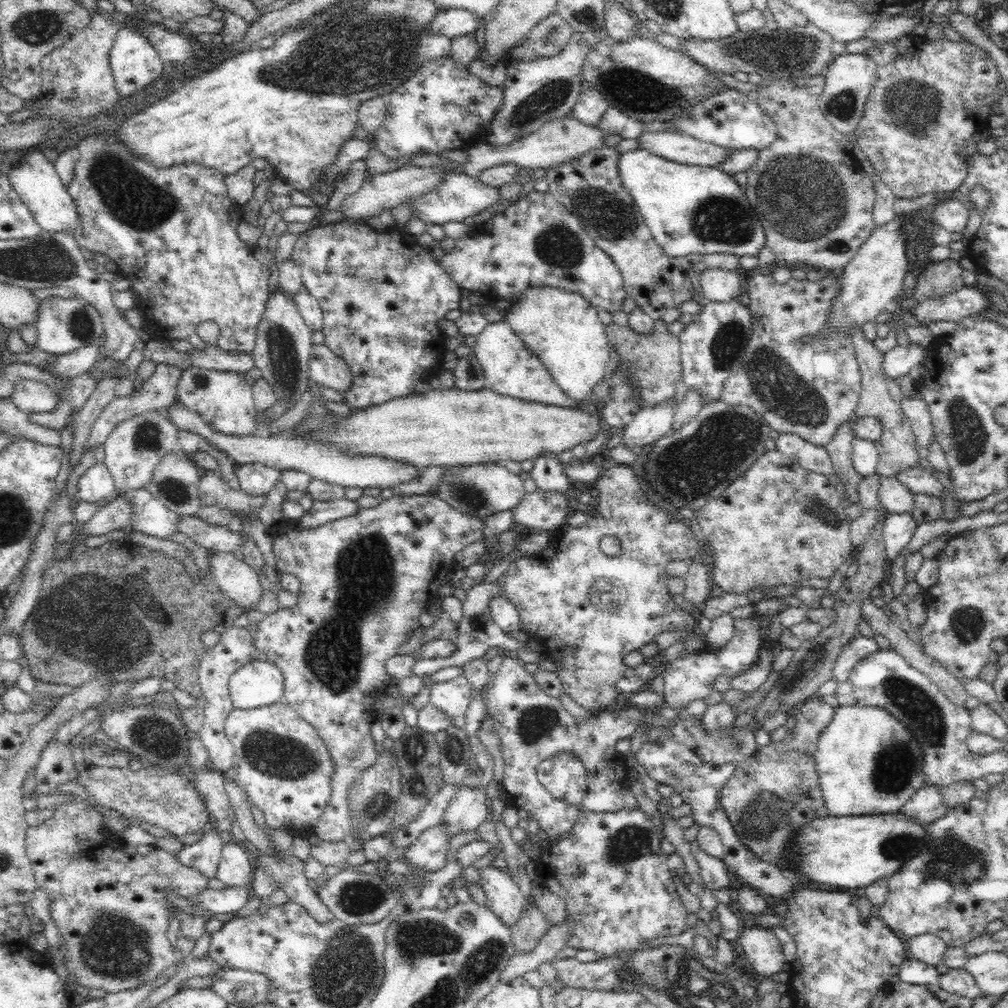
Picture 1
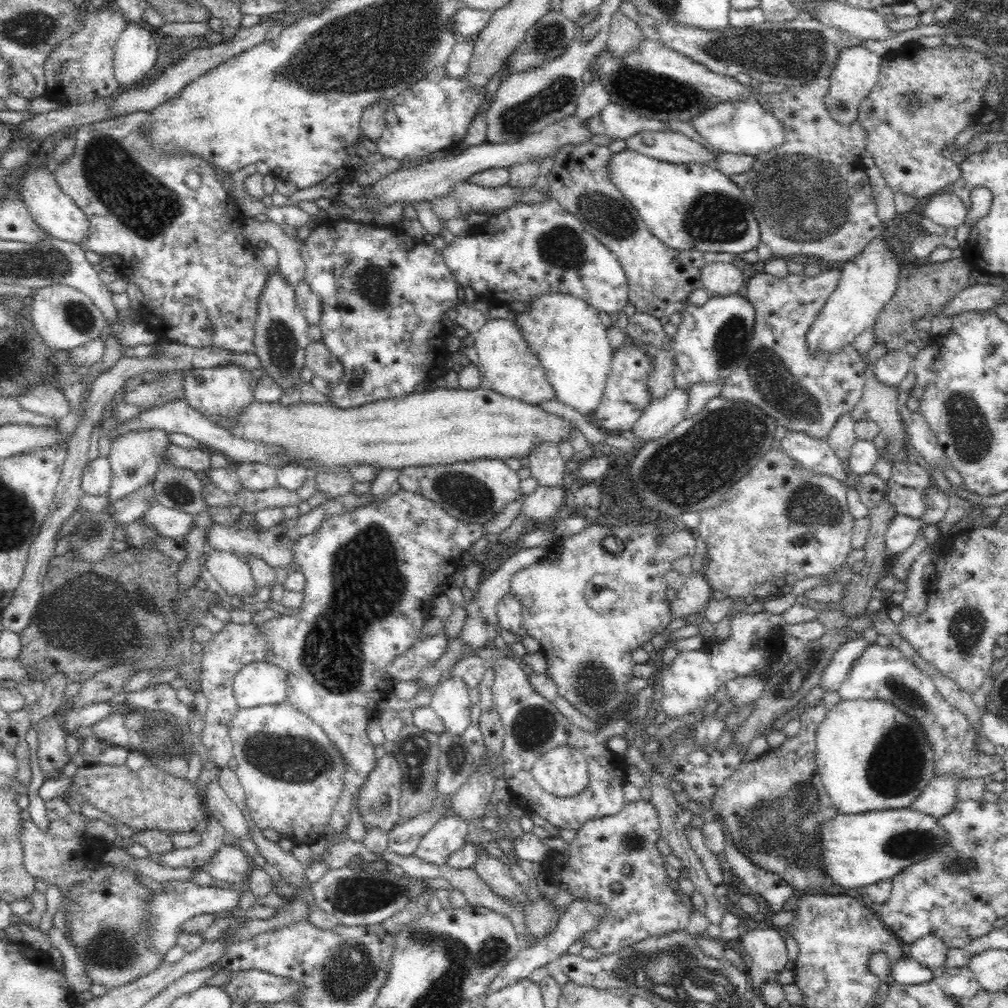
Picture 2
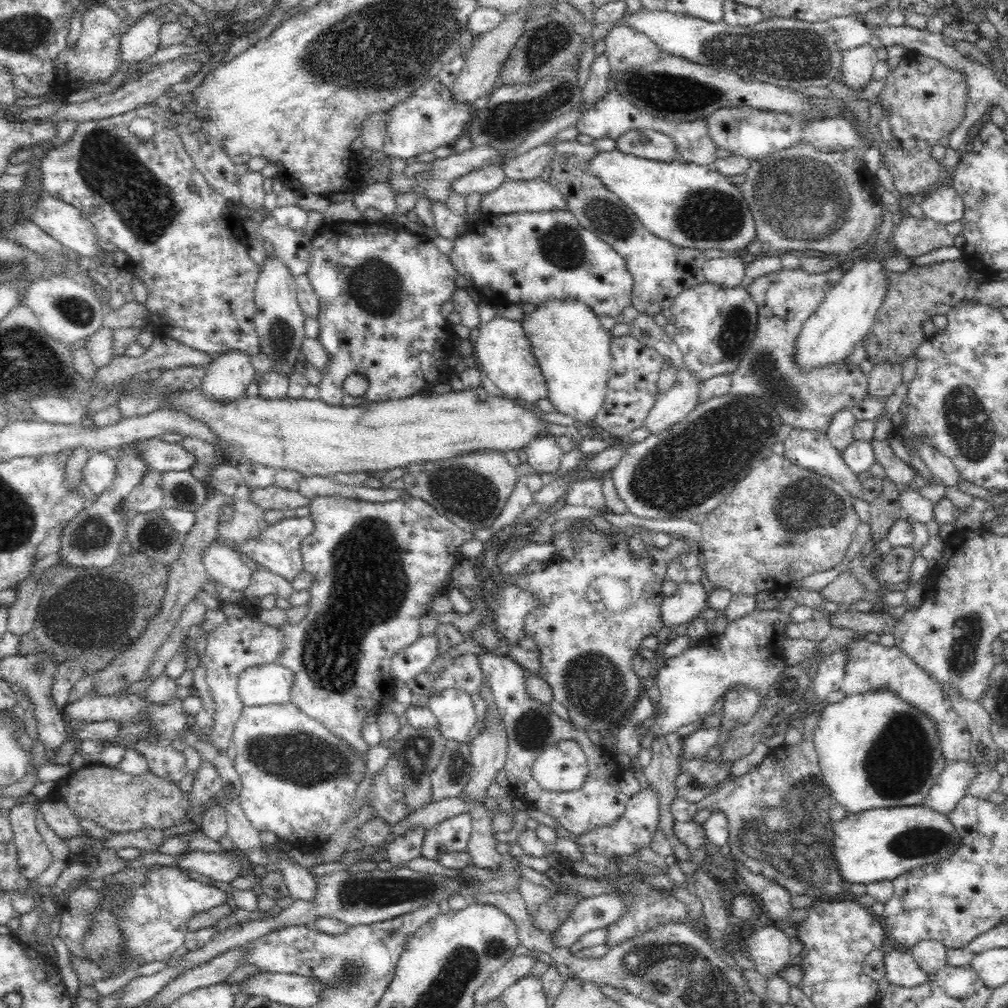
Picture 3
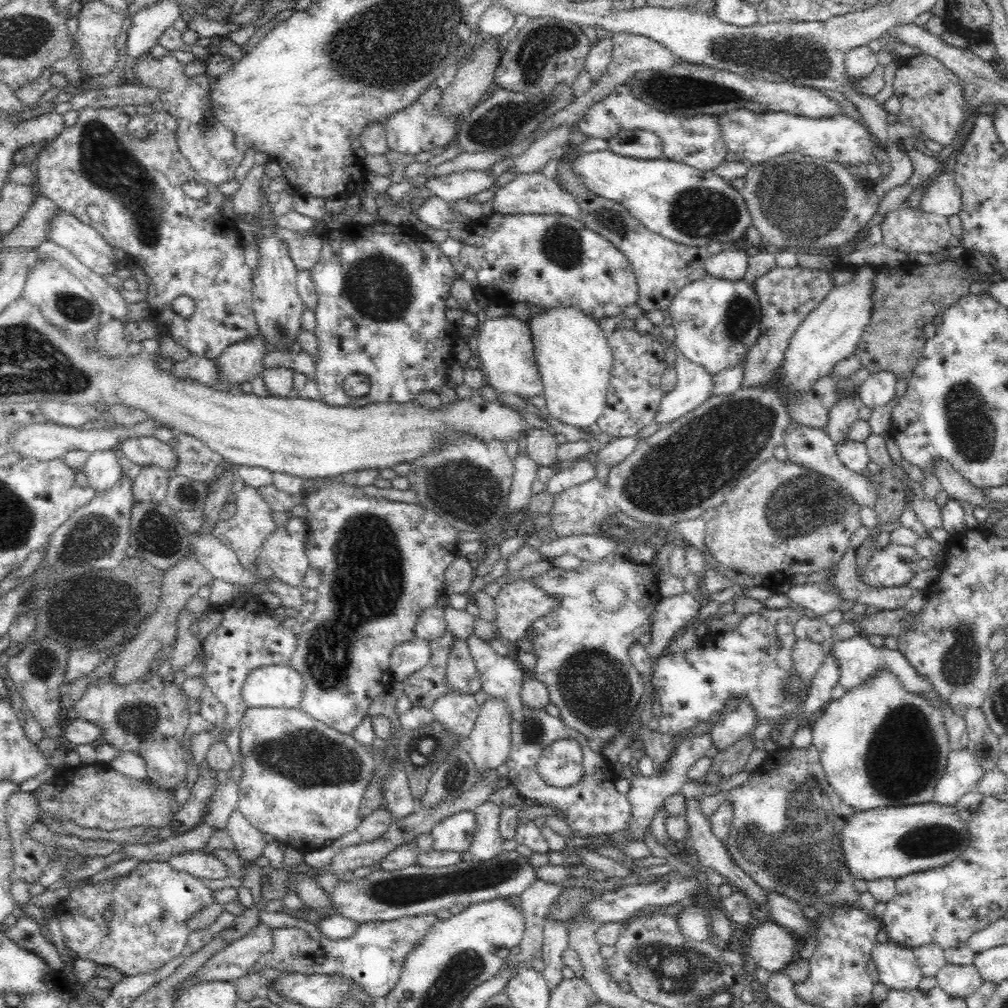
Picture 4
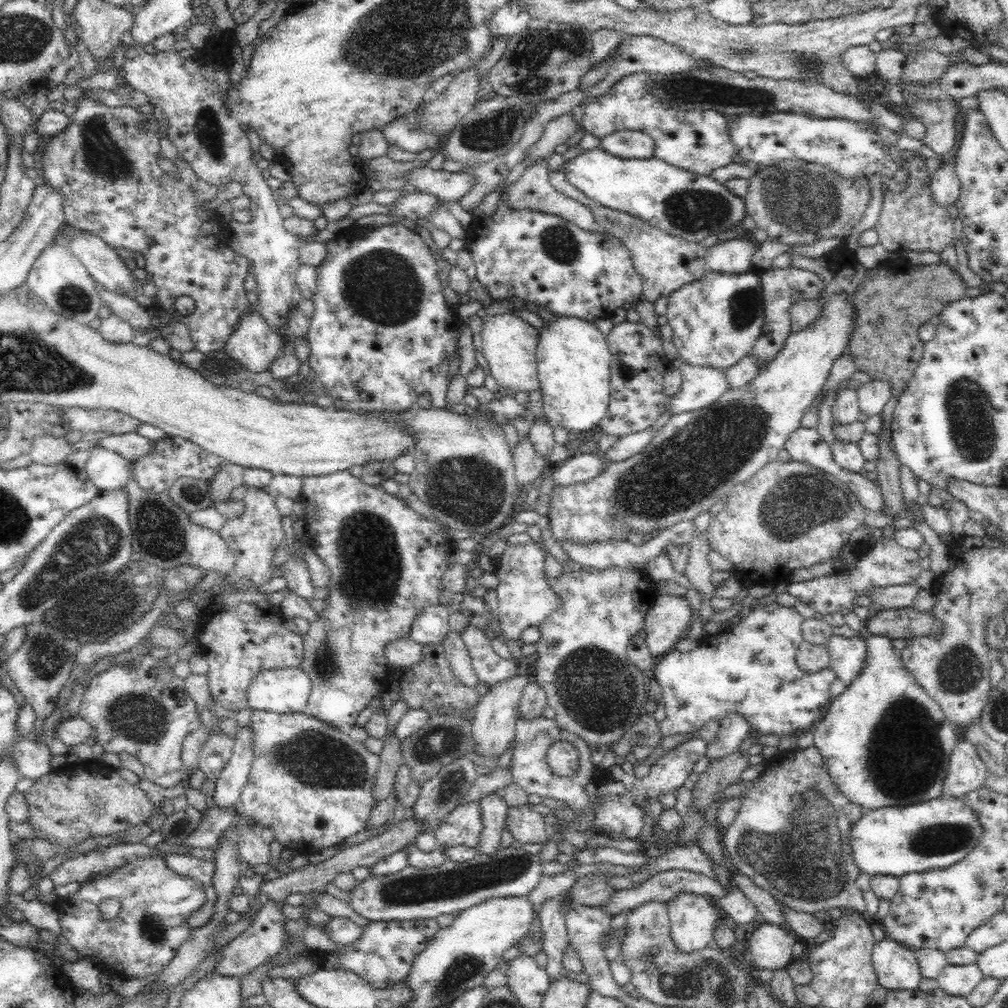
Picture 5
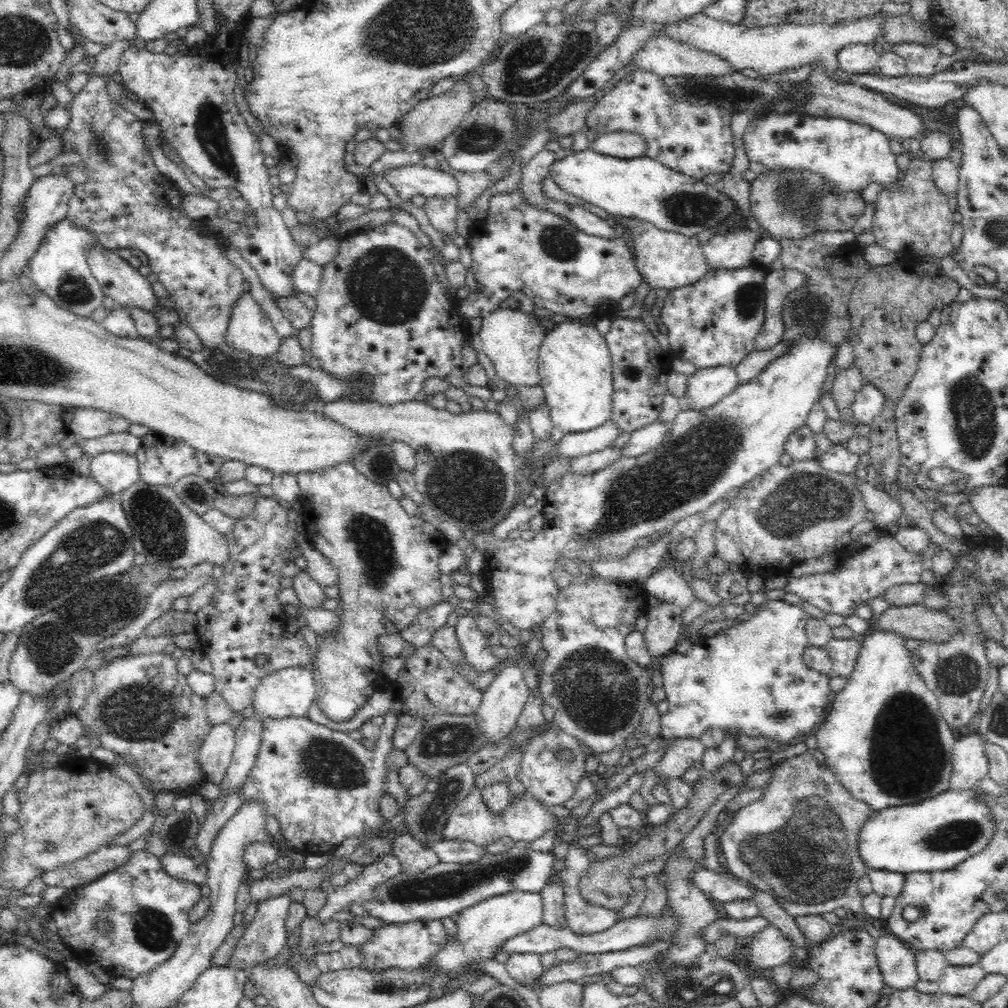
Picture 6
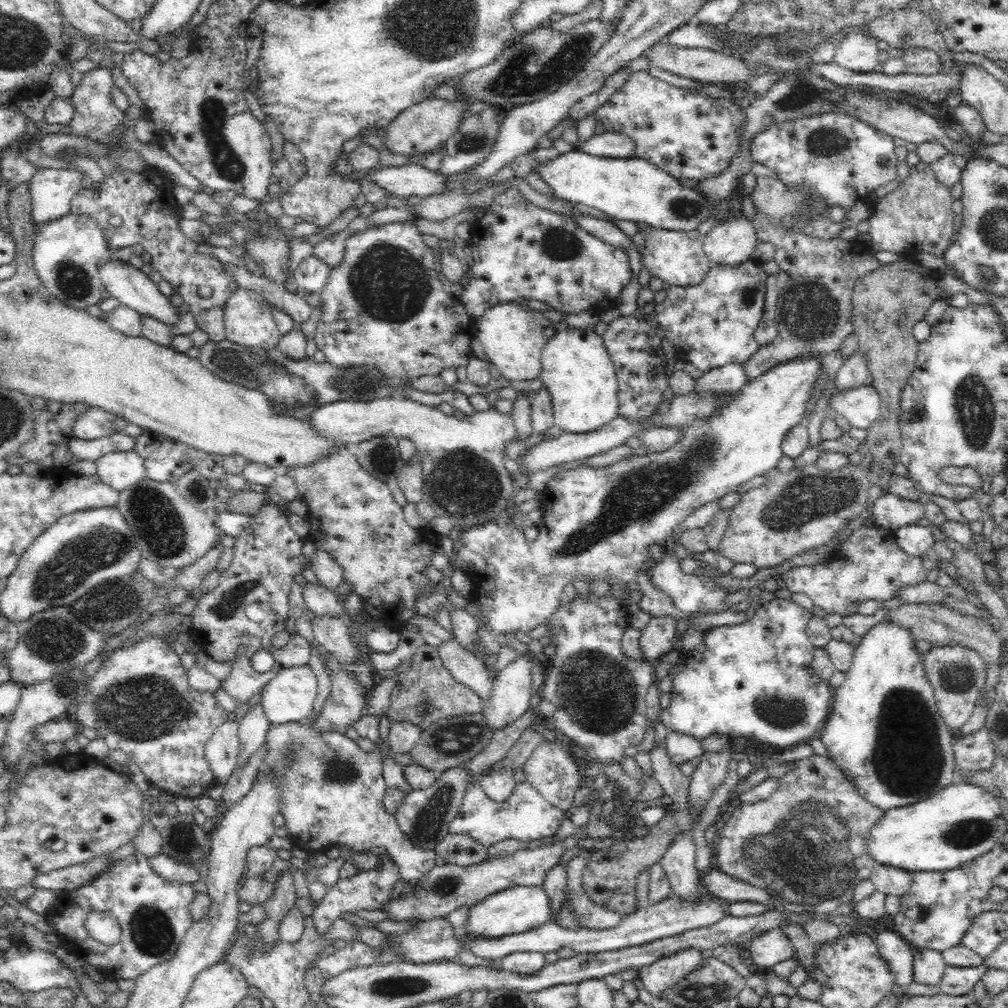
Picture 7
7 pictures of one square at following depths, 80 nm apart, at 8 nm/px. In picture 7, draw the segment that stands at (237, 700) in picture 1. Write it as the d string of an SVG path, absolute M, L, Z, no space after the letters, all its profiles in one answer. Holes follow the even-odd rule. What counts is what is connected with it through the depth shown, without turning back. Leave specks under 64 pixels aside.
M308 664L292 666L280 670L268 684L264 686L262 694L257 701L262 703L262 709L266 711L266 717L272 726L282 726L288 722L303 722L313 714L317 699L318 682Z

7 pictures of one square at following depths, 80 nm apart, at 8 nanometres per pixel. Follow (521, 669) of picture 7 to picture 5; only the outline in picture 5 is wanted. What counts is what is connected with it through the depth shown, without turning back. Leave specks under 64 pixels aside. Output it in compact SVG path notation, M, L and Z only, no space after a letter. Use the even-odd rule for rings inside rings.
M521 670L510 674L504 681L490 688L487 694L481 696L481 702L475 708L472 721L472 735L476 741L475 752L486 757L500 757L515 738L516 722L519 719L519 706L522 692L528 686L529 677Z

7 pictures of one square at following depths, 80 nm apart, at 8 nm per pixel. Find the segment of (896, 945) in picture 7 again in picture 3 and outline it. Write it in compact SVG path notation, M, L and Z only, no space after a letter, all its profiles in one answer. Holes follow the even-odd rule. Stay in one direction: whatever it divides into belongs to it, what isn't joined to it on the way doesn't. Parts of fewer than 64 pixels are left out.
M896 946L883 954L886 981L890 985L912 988L926 983L928 974L919 968L909 949Z

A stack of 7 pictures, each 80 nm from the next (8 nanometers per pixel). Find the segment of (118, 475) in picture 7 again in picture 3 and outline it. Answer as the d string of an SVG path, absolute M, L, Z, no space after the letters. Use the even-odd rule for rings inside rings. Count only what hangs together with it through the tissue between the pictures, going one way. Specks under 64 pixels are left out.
M105 451L90 453L82 474L84 482L91 488L94 496L98 496L112 486L115 476L115 461Z

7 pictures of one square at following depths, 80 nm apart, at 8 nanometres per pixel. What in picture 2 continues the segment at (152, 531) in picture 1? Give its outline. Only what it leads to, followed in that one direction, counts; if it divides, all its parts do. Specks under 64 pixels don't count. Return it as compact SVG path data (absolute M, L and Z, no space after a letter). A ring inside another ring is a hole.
M154 501L140 519L155 528L162 536L177 540L193 526L193 514L168 508L158 501Z

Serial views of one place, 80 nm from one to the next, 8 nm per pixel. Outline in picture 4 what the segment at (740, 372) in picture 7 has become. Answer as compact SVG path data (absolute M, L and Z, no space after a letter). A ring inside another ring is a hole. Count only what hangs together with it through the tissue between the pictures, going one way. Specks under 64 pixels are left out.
M679 351L674 368L677 370L676 386L664 394L653 422L668 424L682 414L704 404L713 394L713 376L702 365L689 362Z

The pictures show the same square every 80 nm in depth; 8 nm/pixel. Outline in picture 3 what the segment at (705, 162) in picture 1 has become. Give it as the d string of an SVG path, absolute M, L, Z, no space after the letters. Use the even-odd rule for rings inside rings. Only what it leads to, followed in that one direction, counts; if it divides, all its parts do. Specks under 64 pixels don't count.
M632 129L620 134L614 141L614 149L624 154L660 162L680 161L680 153L674 151L676 145L672 138L652 129Z

